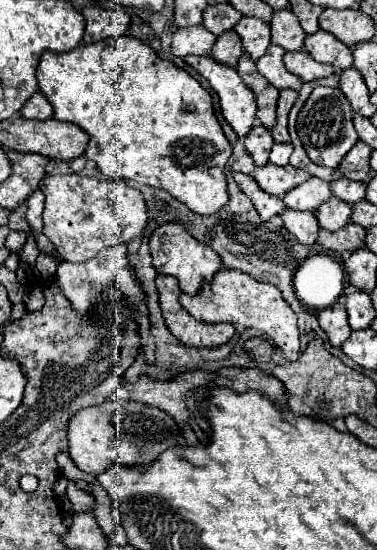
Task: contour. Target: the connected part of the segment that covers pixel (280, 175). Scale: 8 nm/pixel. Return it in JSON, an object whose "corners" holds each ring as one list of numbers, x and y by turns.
{"corners":[[265,163,261,167,257,167,251,177,261,185,263,191,267,191,269,195,285,195,287,191,291,191,293,187,305,183,311,175,305,169,297,169,293,165,273,165,273,163]]}

